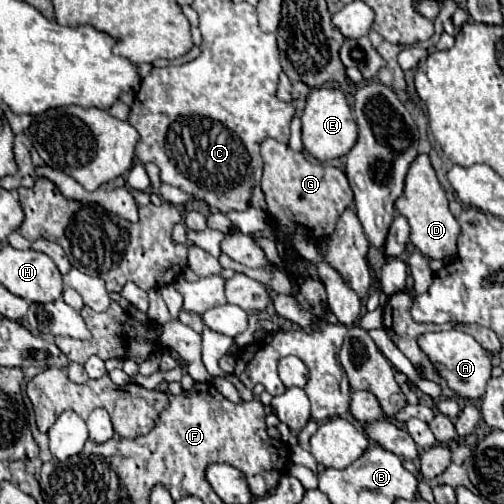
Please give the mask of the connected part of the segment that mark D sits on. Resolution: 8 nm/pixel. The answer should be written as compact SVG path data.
M419 154L413 160L413 164L407 172L407 178L405 178L405 190L397 198L395 208L397 208L399 214L403 214L409 220L409 224L411 224L411 244L421 254L425 254L427 258L433 258L433 260L443 260L443 258L455 256L457 236L461 234L461 226L449 210L445 190L441 188L427 154Z

